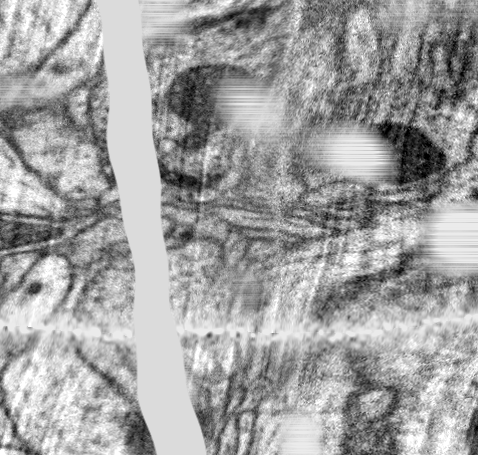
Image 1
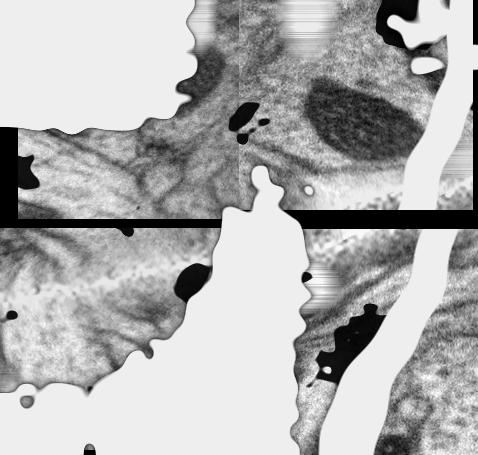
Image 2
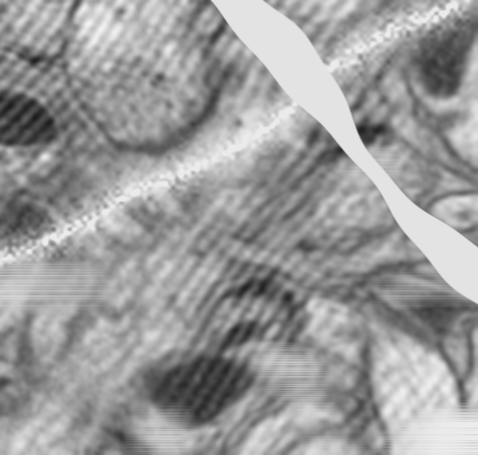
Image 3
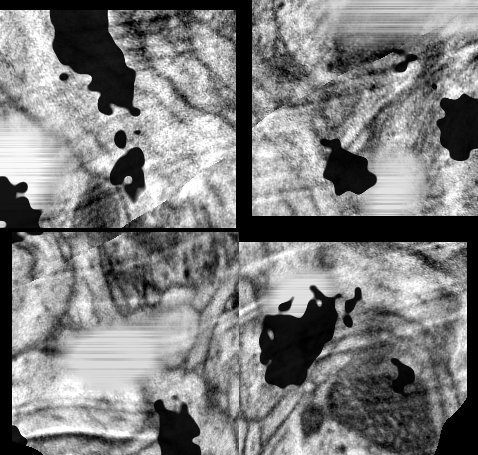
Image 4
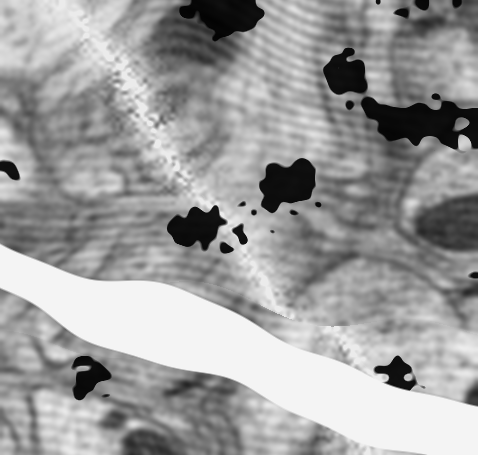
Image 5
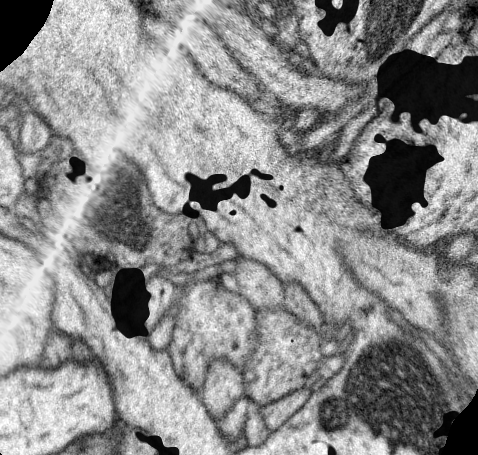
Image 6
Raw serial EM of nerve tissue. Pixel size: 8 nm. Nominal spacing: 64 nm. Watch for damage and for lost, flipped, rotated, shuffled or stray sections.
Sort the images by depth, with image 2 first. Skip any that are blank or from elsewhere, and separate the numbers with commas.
2, 1, 3, 5, 4, 6

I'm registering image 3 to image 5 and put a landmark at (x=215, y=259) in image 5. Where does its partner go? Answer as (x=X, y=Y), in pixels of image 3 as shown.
(x=294, y=185)

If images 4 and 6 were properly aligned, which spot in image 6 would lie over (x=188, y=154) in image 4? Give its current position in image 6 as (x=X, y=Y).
(x=209, y=135)

